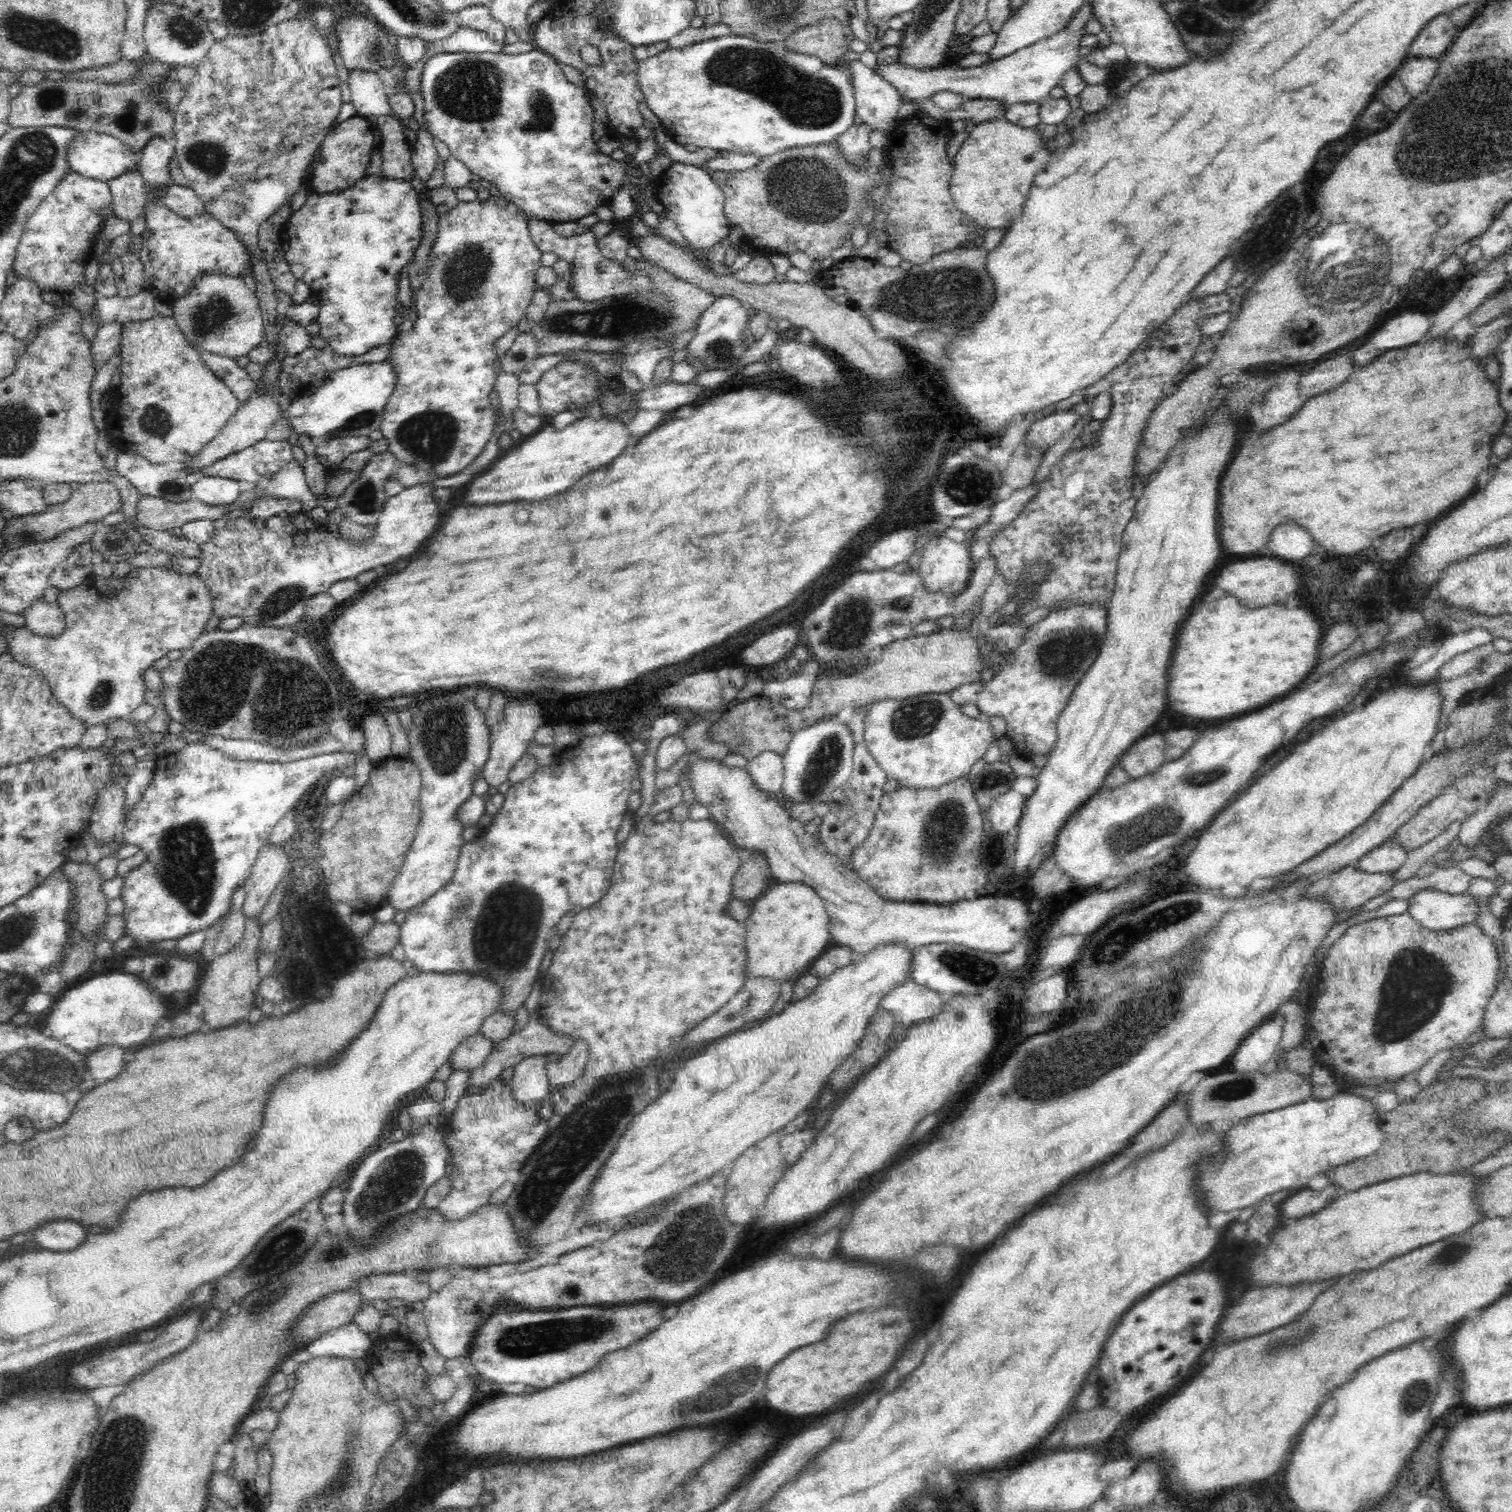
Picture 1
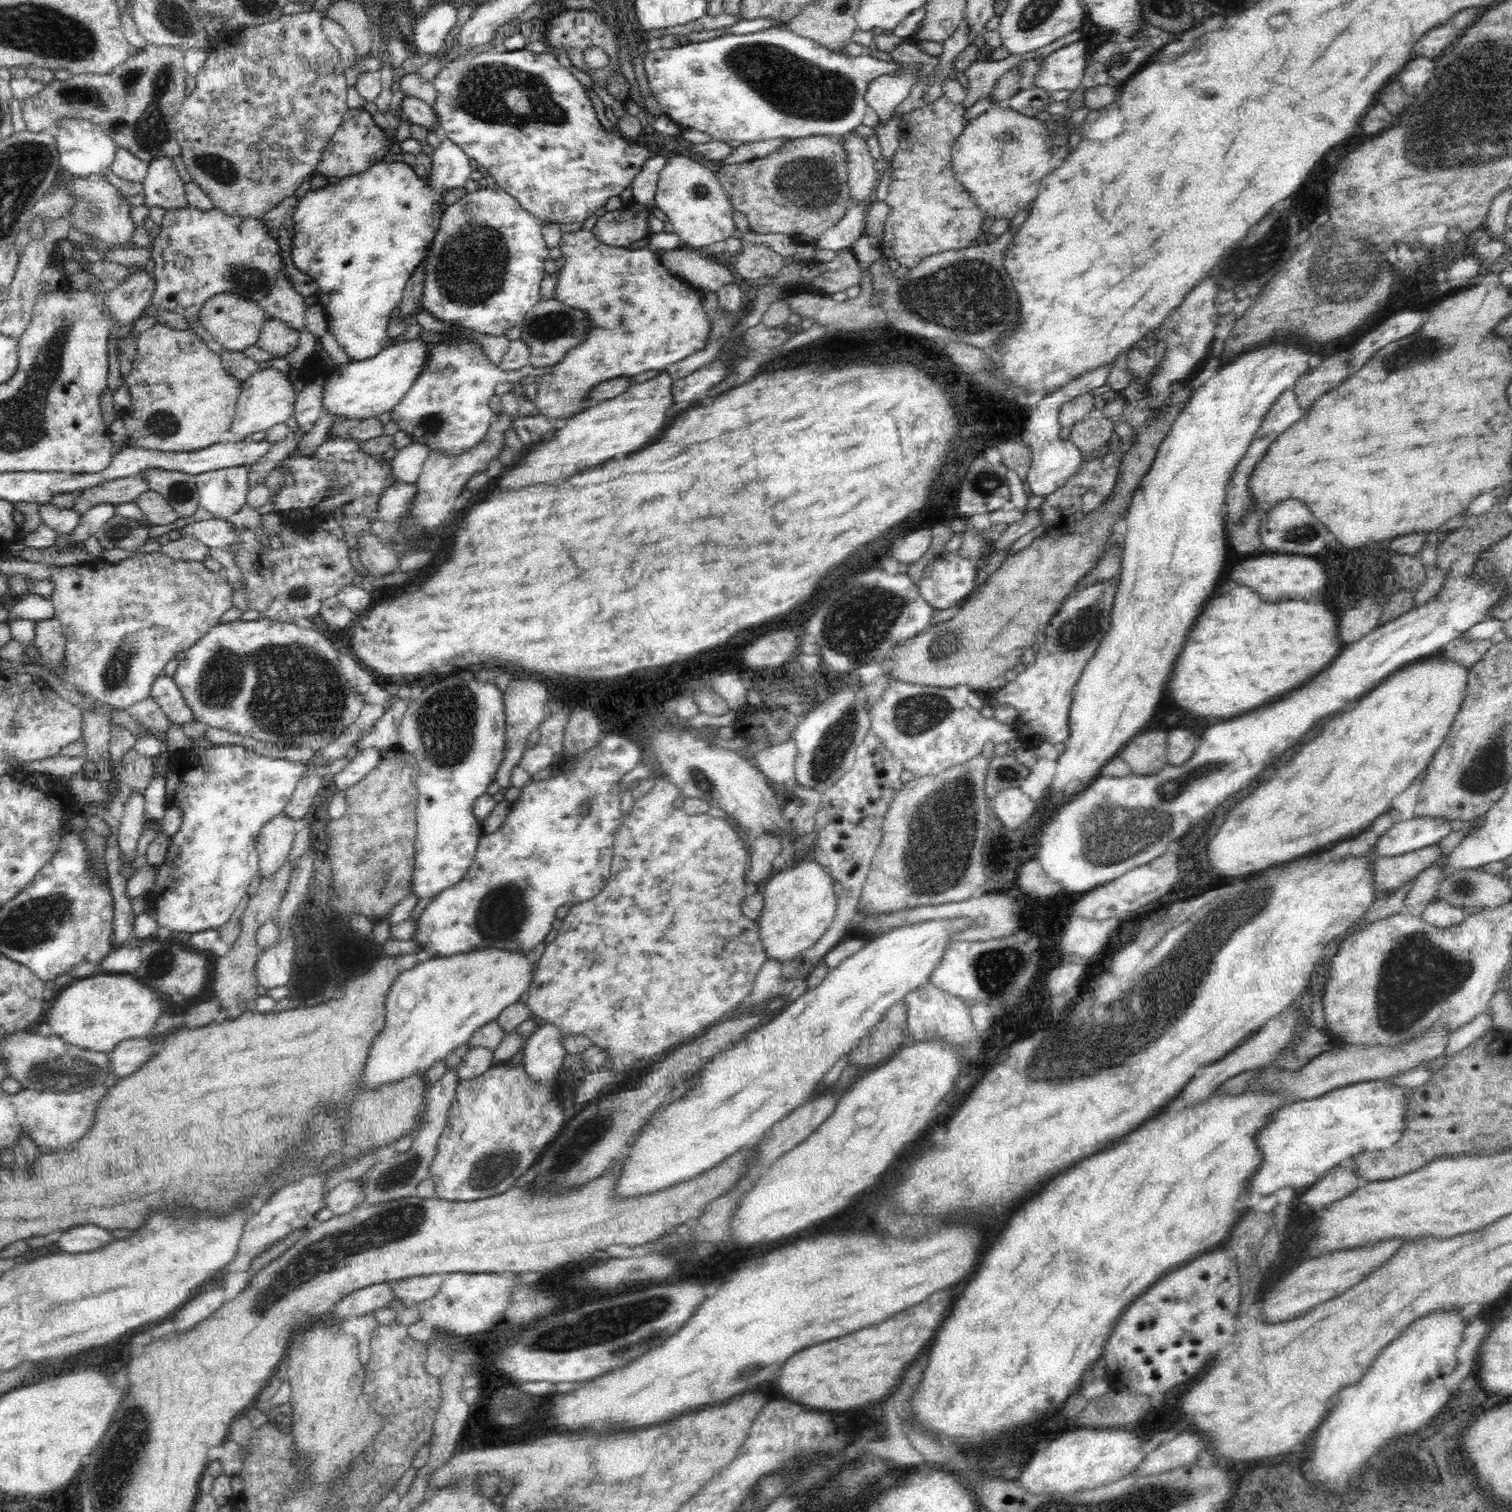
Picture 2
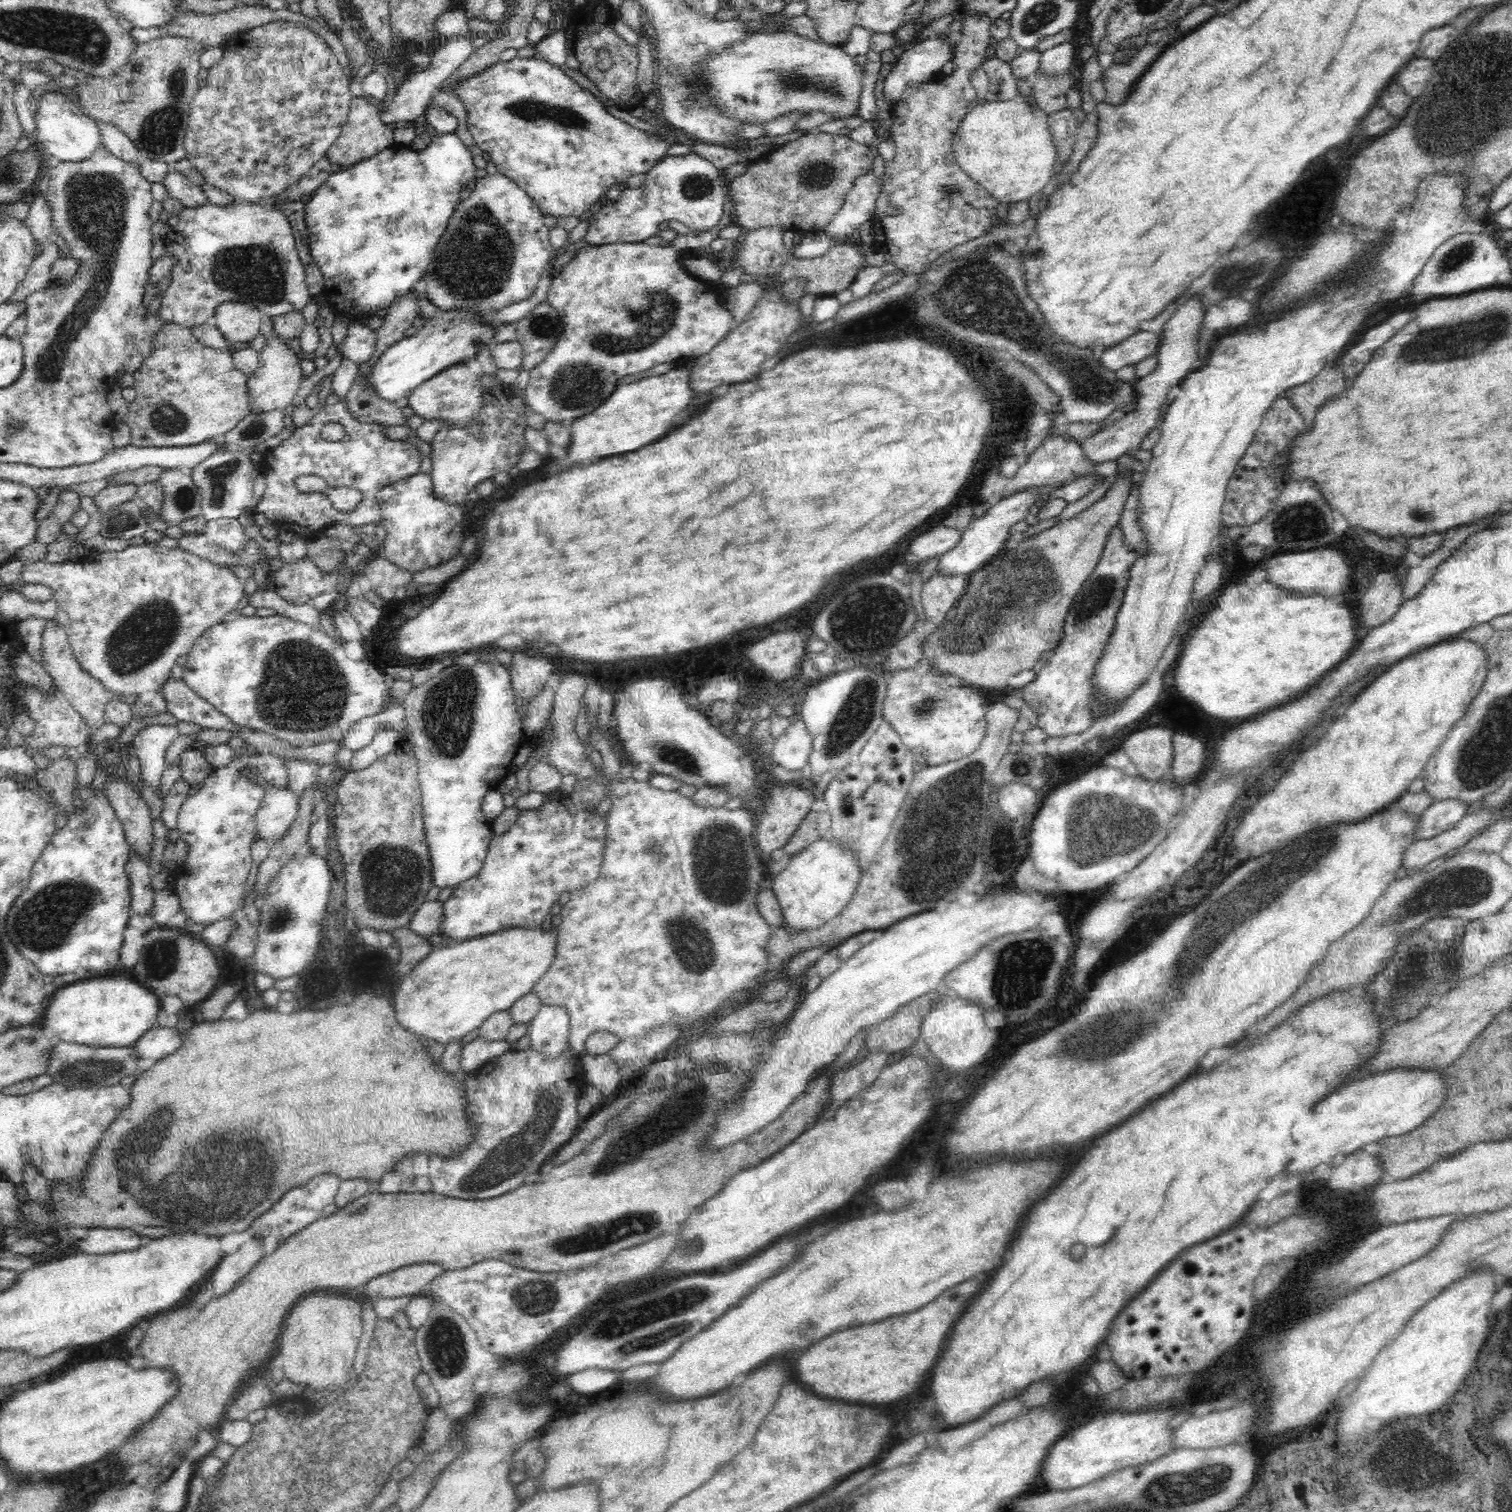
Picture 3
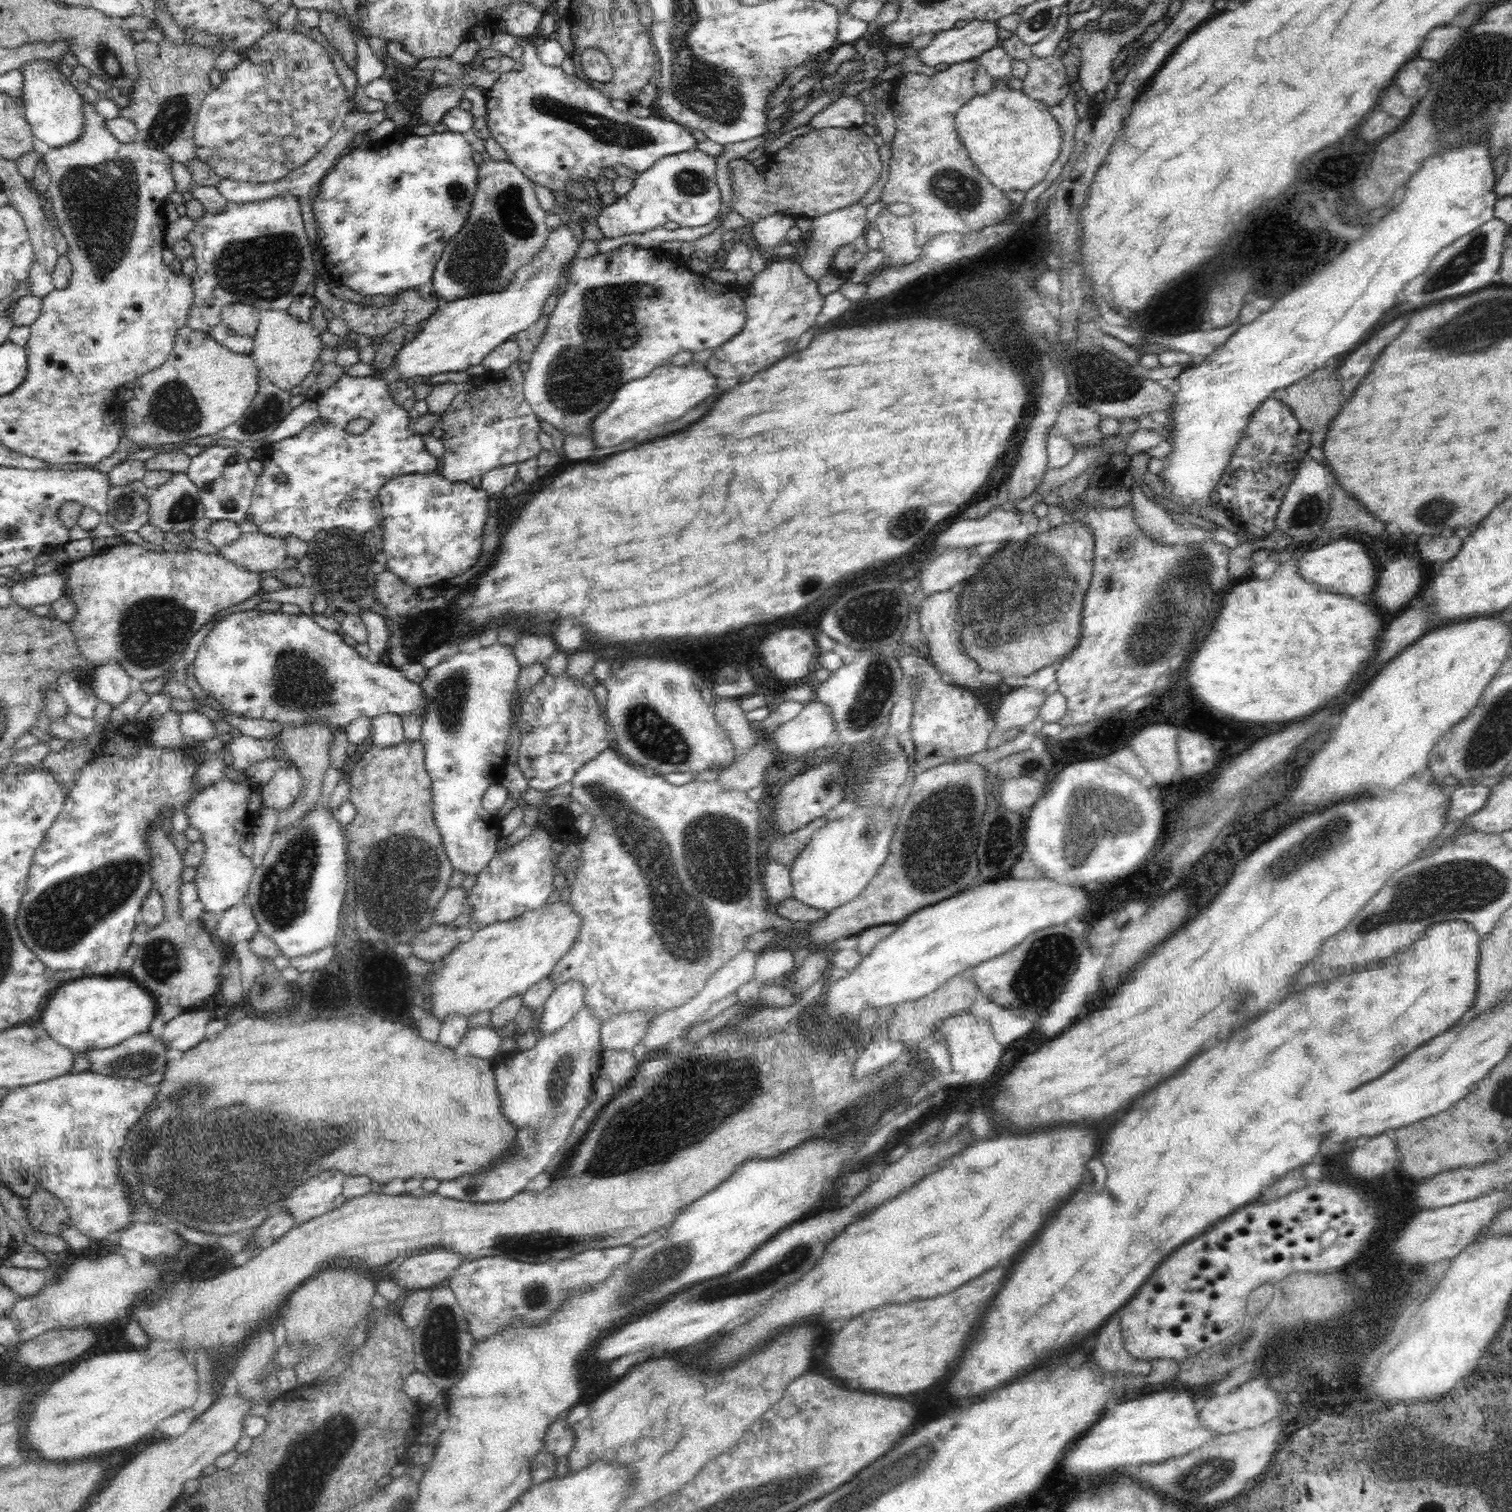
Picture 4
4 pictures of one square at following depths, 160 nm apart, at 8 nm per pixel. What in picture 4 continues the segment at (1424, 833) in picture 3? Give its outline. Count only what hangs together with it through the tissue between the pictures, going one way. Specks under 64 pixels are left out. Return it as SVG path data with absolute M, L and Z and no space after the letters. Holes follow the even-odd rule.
M1460 784L1451 794L1450 802L1445 810L1445 822L1464 819L1478 812L1486 804L1491 787L1484 785Z

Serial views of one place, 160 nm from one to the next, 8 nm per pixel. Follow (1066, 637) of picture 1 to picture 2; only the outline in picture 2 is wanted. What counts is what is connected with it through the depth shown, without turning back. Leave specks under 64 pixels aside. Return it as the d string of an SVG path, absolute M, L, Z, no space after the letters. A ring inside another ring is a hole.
M1119 575L1108 580L1096 580L1082 591L1068 596L1035 647L1034 664L1020 666L1019 674L1014 680L990 691L995 702L1007 704L1018 711L1014 723L1017 726L1017 738L1024 748L1032 748L1044 742L1066 743L1070 738L1067 722L1074 687L1110 628L1118 581Z

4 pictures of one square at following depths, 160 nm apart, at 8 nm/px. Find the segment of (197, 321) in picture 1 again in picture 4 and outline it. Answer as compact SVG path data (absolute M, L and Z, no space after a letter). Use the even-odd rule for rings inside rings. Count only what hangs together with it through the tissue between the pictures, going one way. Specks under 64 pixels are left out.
M229 304L222 308L221 323L234 334L253 337L259 323L259 312L254 306Z

